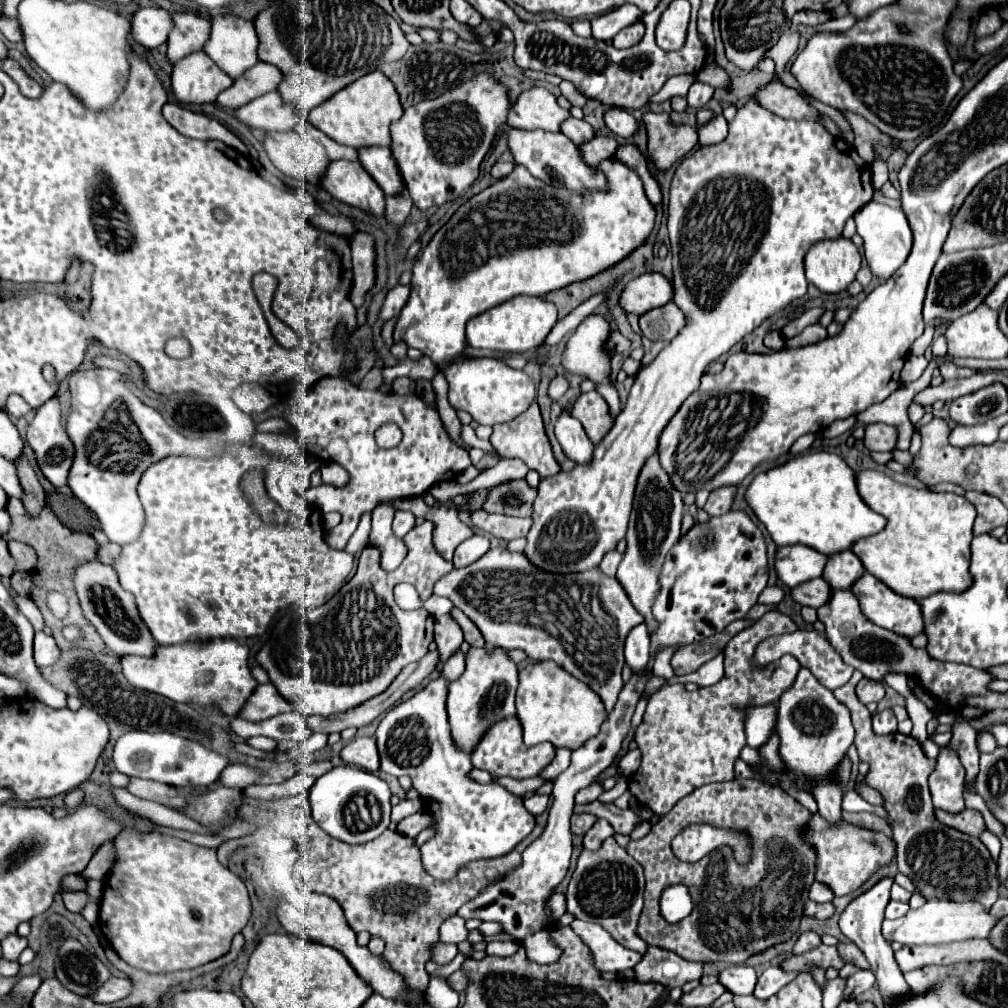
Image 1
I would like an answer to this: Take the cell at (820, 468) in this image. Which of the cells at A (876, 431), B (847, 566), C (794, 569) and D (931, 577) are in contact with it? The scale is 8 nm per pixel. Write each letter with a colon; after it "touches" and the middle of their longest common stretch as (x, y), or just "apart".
A: apart
B: touches (838, 551)
C: touches (806, 546)
D: touches (871, 509)

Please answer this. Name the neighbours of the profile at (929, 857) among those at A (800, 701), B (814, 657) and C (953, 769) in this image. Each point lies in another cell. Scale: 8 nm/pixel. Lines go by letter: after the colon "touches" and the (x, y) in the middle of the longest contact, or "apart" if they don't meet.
A: touches (849, 713)
B: touches (845, 683)
C: touches (928, 784)

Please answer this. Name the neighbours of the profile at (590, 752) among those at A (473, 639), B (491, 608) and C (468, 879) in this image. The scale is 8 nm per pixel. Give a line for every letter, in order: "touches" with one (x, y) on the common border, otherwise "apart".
A: apart
B: touches (617, 699)
C: touches (503, 874)

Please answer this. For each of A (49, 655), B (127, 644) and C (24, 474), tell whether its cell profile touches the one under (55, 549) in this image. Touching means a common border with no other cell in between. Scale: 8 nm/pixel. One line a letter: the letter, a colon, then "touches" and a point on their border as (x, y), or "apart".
A: touches (55, 641)
B: touches (79, 602)
C: touches (26, 509)

